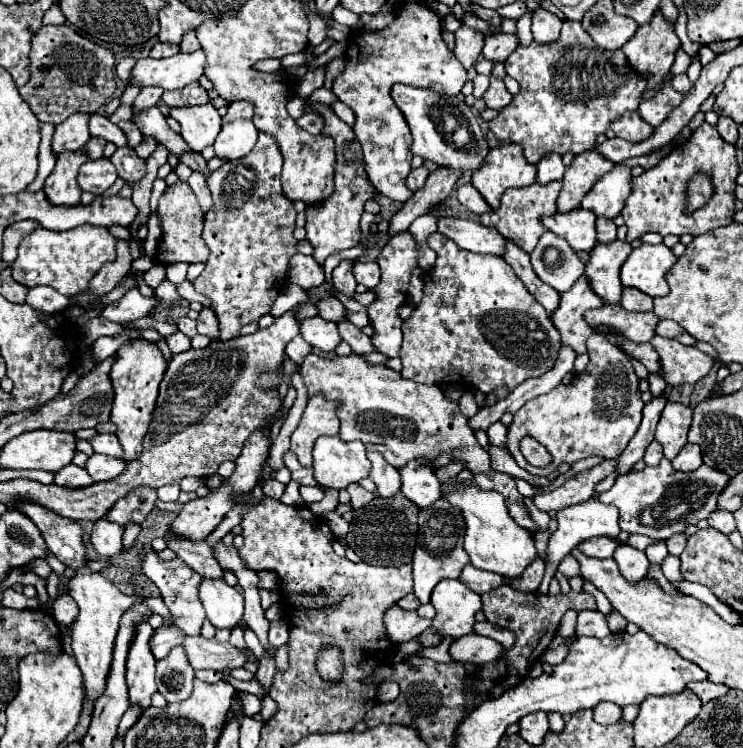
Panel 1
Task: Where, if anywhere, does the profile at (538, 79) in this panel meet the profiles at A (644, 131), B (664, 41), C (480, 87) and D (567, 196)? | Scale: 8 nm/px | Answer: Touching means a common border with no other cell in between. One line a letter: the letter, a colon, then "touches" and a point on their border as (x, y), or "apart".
A: touches (621, 114)
B: touches (634, 67)
C: apart
D: touches (584, 151)

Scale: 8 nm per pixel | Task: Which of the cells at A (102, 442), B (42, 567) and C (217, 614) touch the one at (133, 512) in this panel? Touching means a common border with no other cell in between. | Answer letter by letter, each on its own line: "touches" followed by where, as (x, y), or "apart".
A: apart
B: apart
C: apart

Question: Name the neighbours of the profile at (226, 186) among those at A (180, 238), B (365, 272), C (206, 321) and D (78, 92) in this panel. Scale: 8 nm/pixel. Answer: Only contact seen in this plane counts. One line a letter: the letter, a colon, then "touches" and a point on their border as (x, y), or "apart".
A: touches (205, 241)
B: apart
C: touches (218, 321)
D: apart

